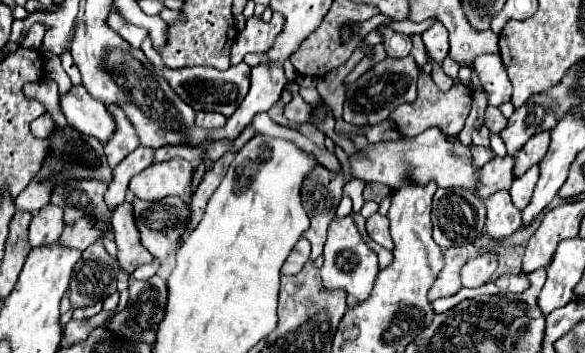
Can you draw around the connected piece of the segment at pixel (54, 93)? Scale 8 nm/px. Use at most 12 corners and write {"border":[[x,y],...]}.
{"border":[[43,77],[24,85],[59,127],[68,125],[60,108],[58,86]]}

